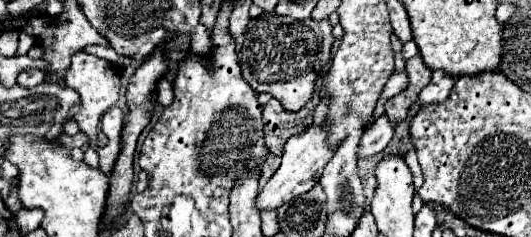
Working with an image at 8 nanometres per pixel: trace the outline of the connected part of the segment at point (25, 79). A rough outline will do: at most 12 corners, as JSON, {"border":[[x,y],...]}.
{"border":[[41,69],[23,71],[17,83],[35,87],[45,81]]}

